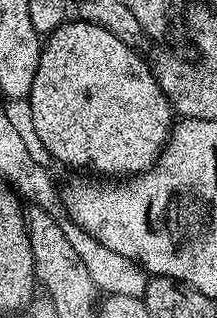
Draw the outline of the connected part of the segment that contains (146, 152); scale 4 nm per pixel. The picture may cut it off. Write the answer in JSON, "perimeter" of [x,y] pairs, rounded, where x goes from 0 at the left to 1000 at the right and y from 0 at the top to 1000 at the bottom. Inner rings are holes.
{"perimeter":[[[378,63],[286,69],[244,104],[212,110],[180,164],[171,239],[152,239],[152,277],[134,299],[134,318],[175,434],[207,453],[207,465],[221,469],[258,513],[272,506],[295,509],[309,522],[350,522],[364,535],[424,535],[438,544],[424,550],[438,553],[618,553],[673,535],[733,494],[737,472],[751,469],[770,437],[788,428],[797,349],[760,289],[742,289],[742,277],[724,264],[700,198],[682,186],[673,195],[641,167],[645,160],[627,148],[539,126],[539,113],[521,113],[521,101],[484,101],[484,88]]]}

